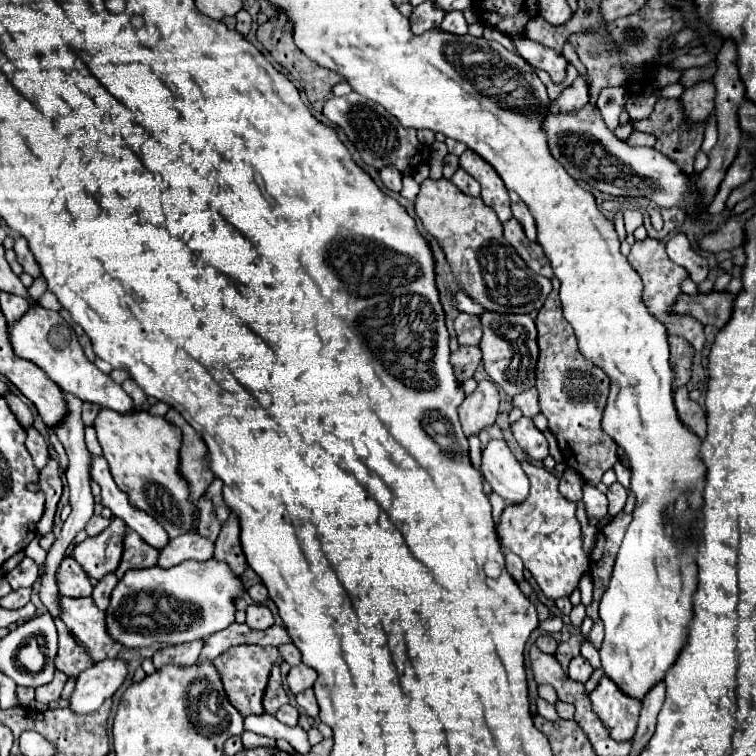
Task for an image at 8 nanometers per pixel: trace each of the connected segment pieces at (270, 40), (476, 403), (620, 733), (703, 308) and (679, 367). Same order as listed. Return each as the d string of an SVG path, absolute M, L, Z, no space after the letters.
M279 10L277 16L269 18L265 24L259 26L259 30L257 30L257 40L269 50L269 54L273 56L273 60L279 62L285 70L289 70L289 74L301 84L301 88L305 90L307 100L309 100L311 104L317 102L317 100L327 100L327 98L331 96L333 84L337 84L337 82L343 80L341 74L337 74L337 72L333 72L333 70L327 70L327 68L323 68L323 66L313 64L305 54L301 54L301 50L297 50L297 46L295 46L295 42L293 42L293 26L291 26L291 22L289 22L289 18L287 18L287 14L285 14L283 10Z
M485 380L479 382L475 392L467 396L459 406L459 420L465 436L479 434L483 428L495 422L499 410L499 388Z
M601 678L599 686L591 692L591 706L593 712L605 722L605 728L609 730L609 736L613 740L627 742L635 734L641 702L635 698L625 696L615 682L609 678Z
M711 292L711 294L695 294L677 296L677 302L669 312L677 316L693 316L703 326L711 324L717 328L723 328L731 316L735 294L725 292Z
M669 336L669 346L671 346L671 366L675 372L675 386L685 386L691 374L691 360L693 360L693 346L681 338L681 336Z

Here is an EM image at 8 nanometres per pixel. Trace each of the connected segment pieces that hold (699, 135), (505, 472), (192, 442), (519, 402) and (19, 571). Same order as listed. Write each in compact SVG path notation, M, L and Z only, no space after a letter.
M659 100L651 112L651 116L647 120L629 120L633 124L635 130L641 130L641 132L651 132L657 136L657 144L655 144L655 150L659 150L661 154L669 156L673 162L677 162L677 166L681 168L681 172L685 172L689 178L695 178L695 170L693 170L693 158L695 154L699 152L701 148L701 142L703 142L703 130L705 130L705 124L685 124L685 116L683 116L683 108L679 104L679 100Z
M491 440L483 450L483 474L505 502L517 504L529 496L529 478L505 440Z
M169 410L165 414L165 420L179 426L183 430L183 446L181 446L181 474L183 478L189 482L189 490L191 490L191 500L197 502L207 486L215 480L213 472L207 466L207 446L201 438L201 434L197 430L193 430L187 420L177 412L177 410Z
M529 388L517 396L513 396L513 406L521 408L523 414L527 414L529 418L533 418L535 414L539 414L539 402L537 402L537 390Z
M25 556L25 558L21 560L21 564L7 574L7 582L11 584L13 590L25 588L25 586L33 586L33 582L35 582L37 578L39 578L39 566L37 566L35 560L31 560L29 556Z

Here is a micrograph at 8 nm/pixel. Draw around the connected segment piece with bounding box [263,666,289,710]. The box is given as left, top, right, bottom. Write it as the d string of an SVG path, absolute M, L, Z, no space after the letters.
M279 666L273 668L271 676L269 676L269 684L263 696L263 706L265 710L279 710L283 704L287 704L289 698L281 686L281 676L279 676Z

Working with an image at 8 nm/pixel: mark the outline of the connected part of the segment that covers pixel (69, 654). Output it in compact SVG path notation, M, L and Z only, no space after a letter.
M55 618L55 624L59 632L59 652L55 658L55 666L69 678L77 678L83 670L87 670L95 662L89 658L87 650L71 636L61 618Z

